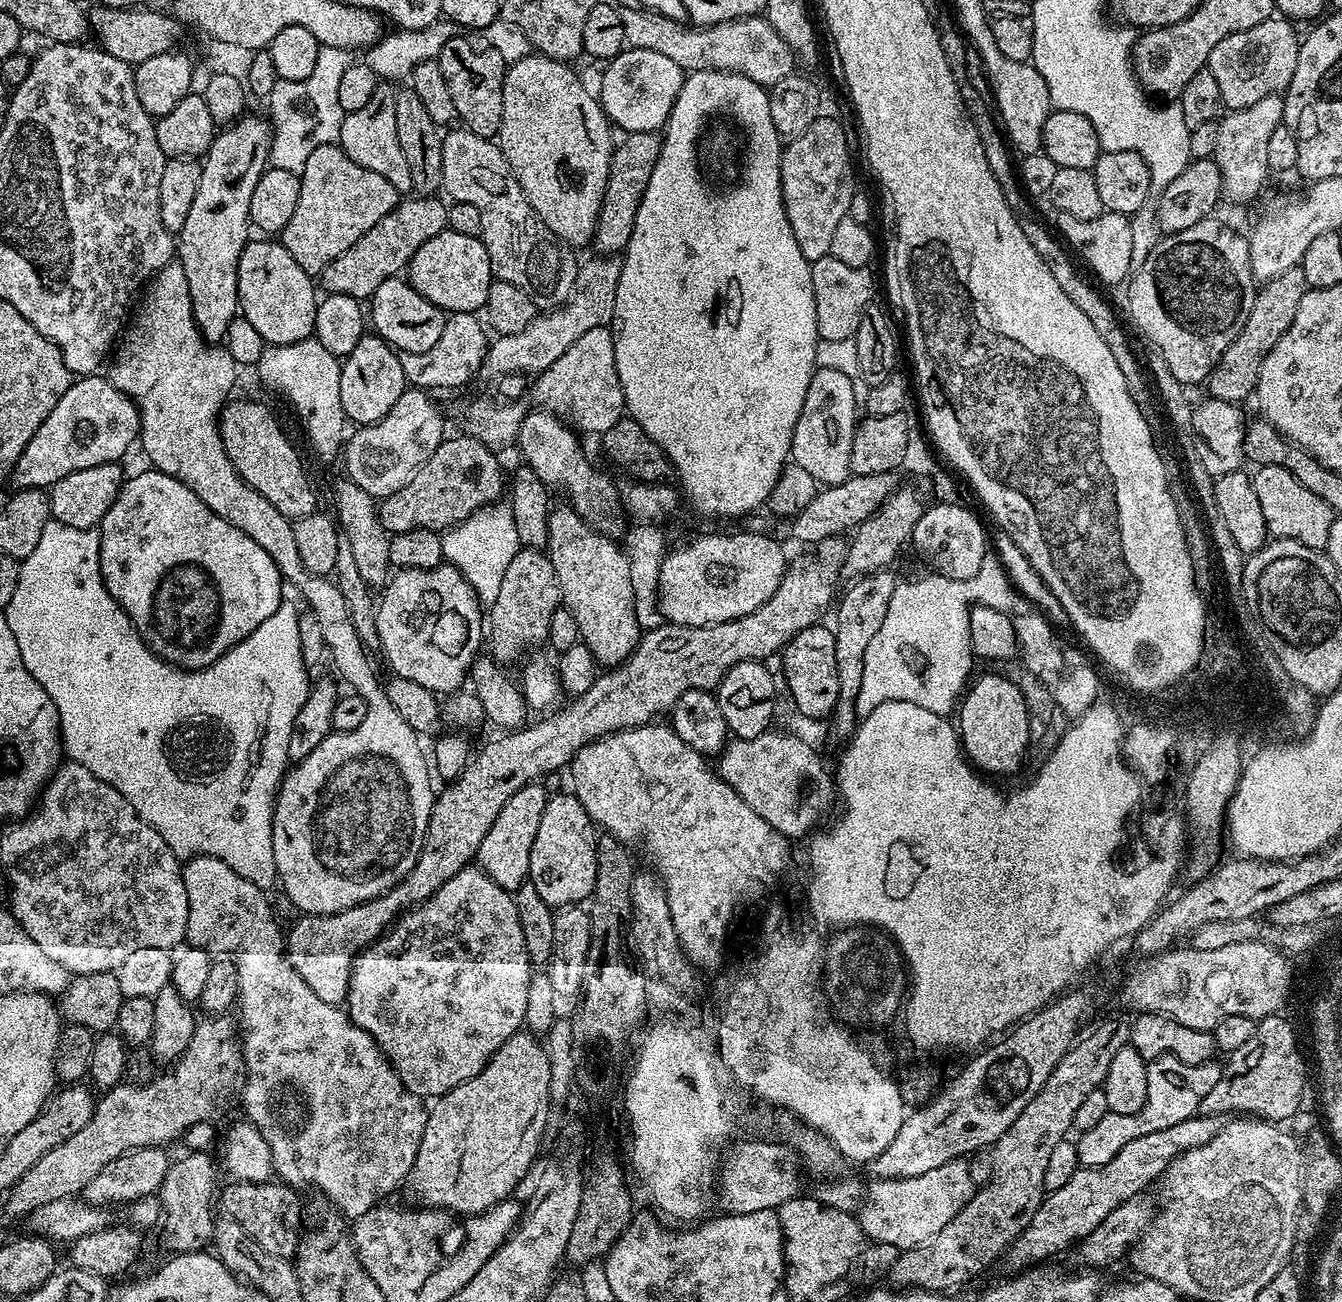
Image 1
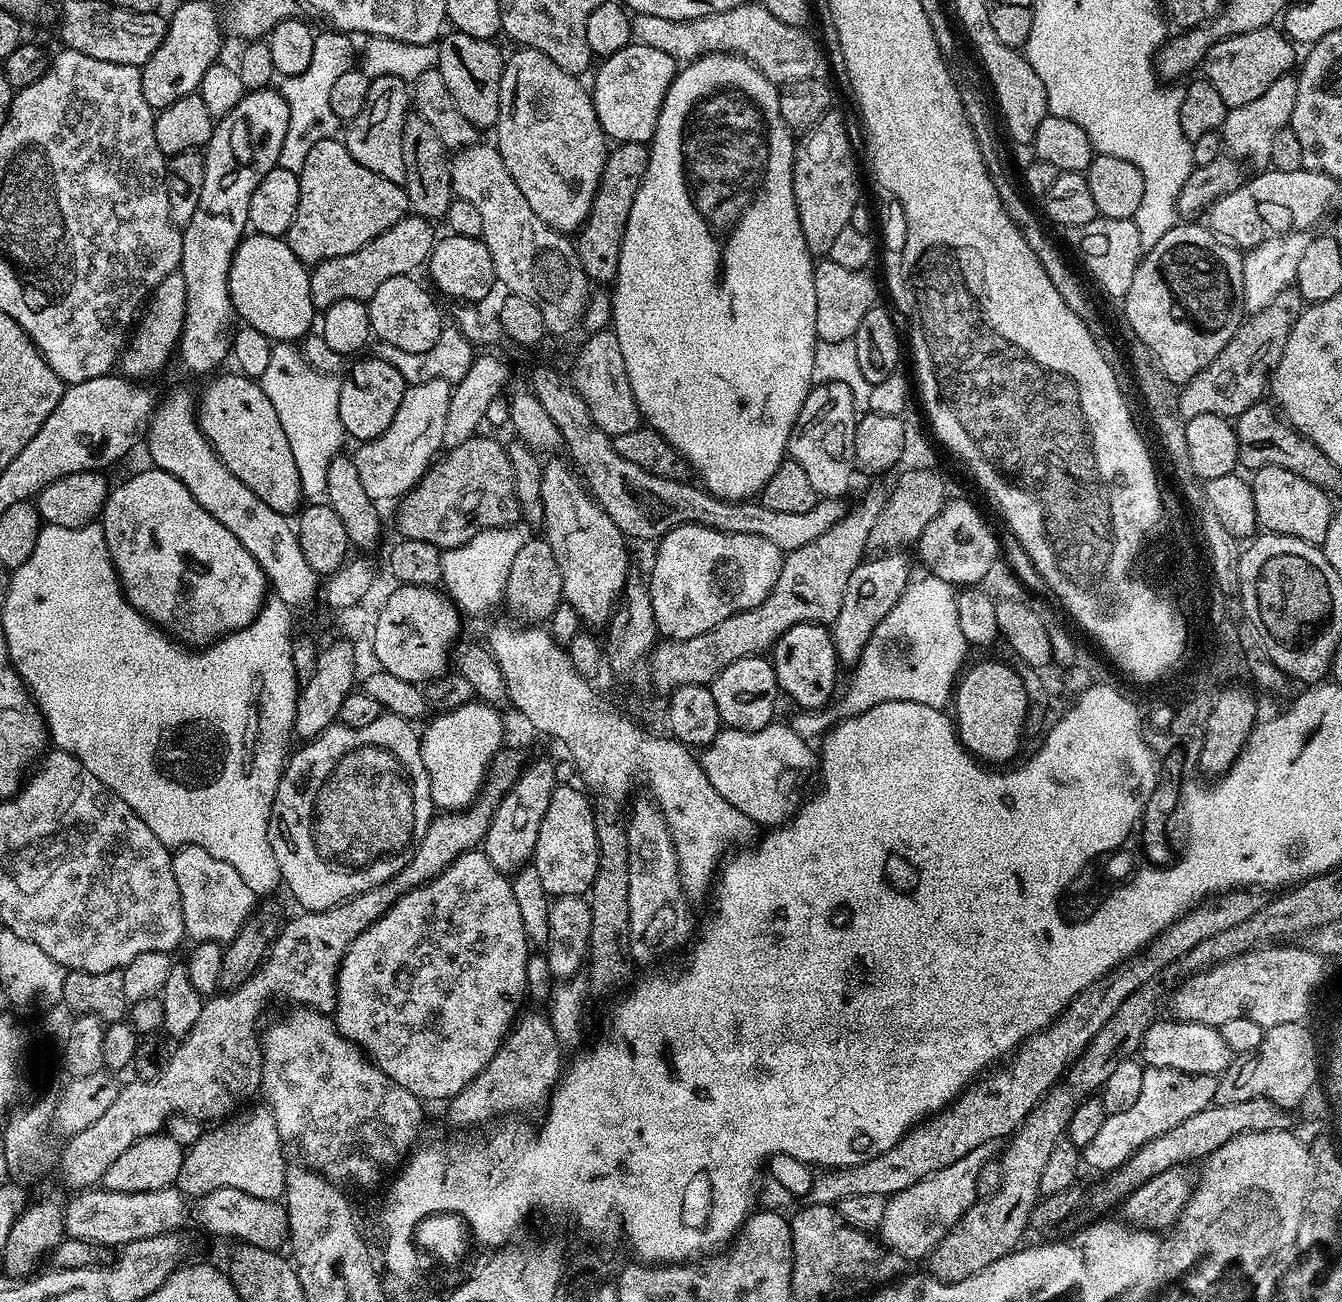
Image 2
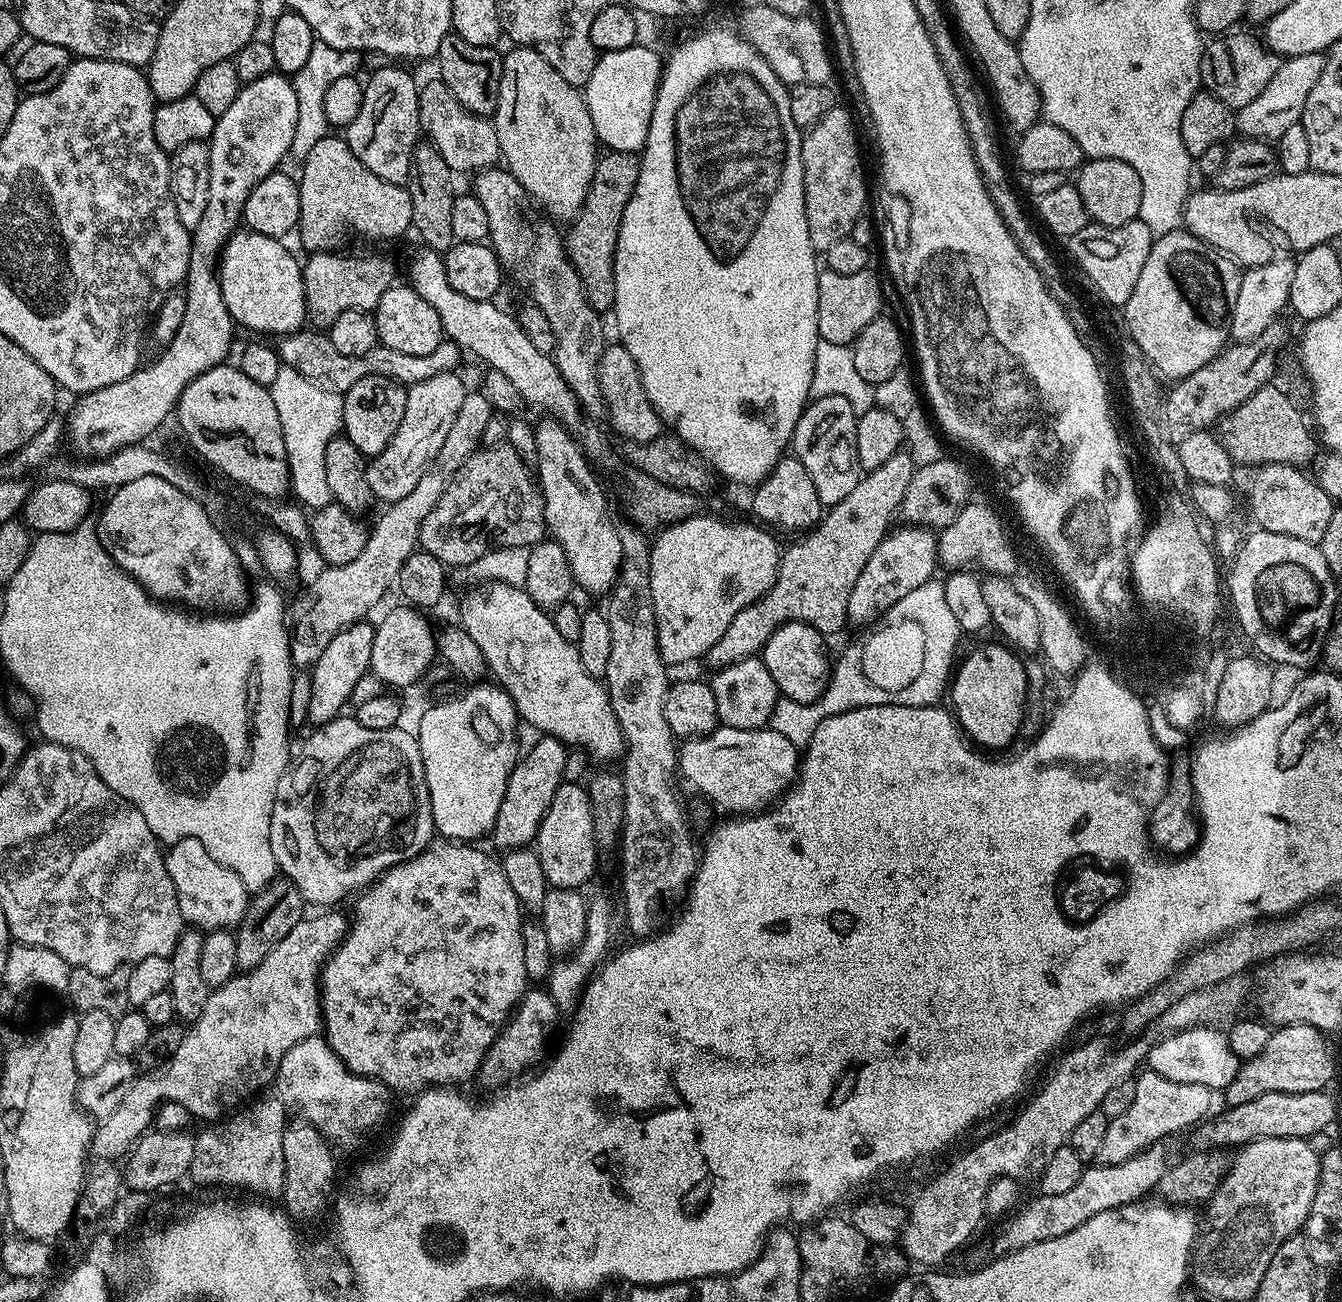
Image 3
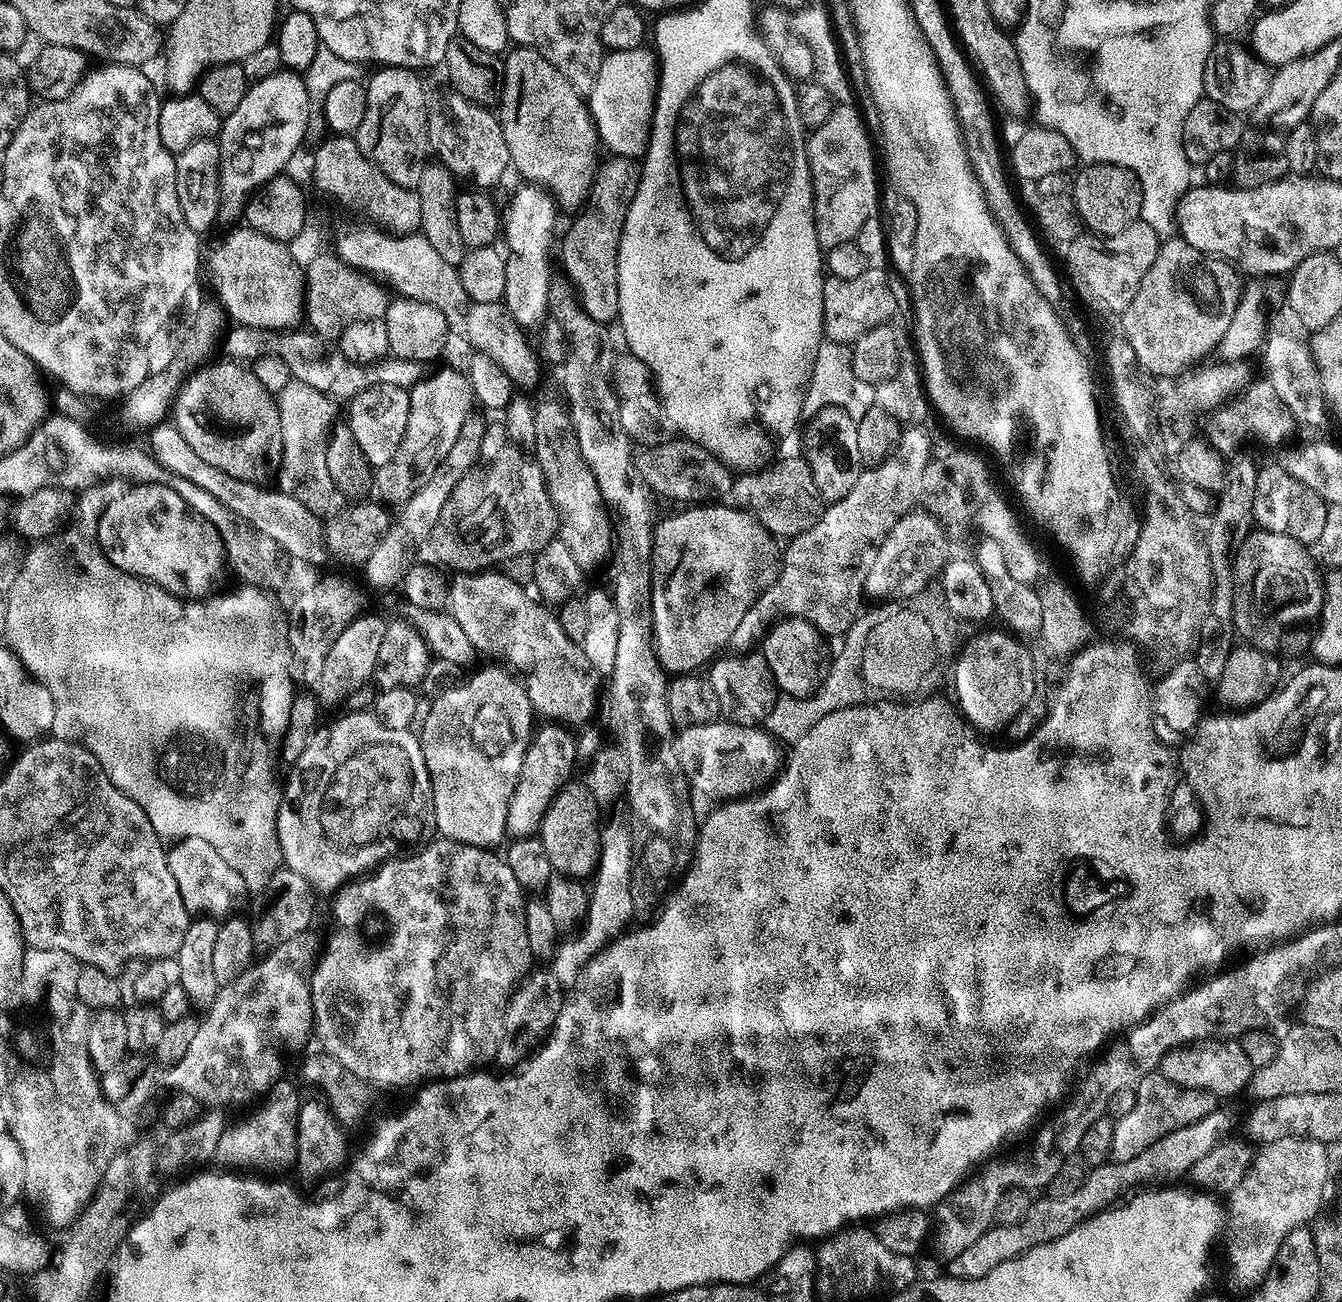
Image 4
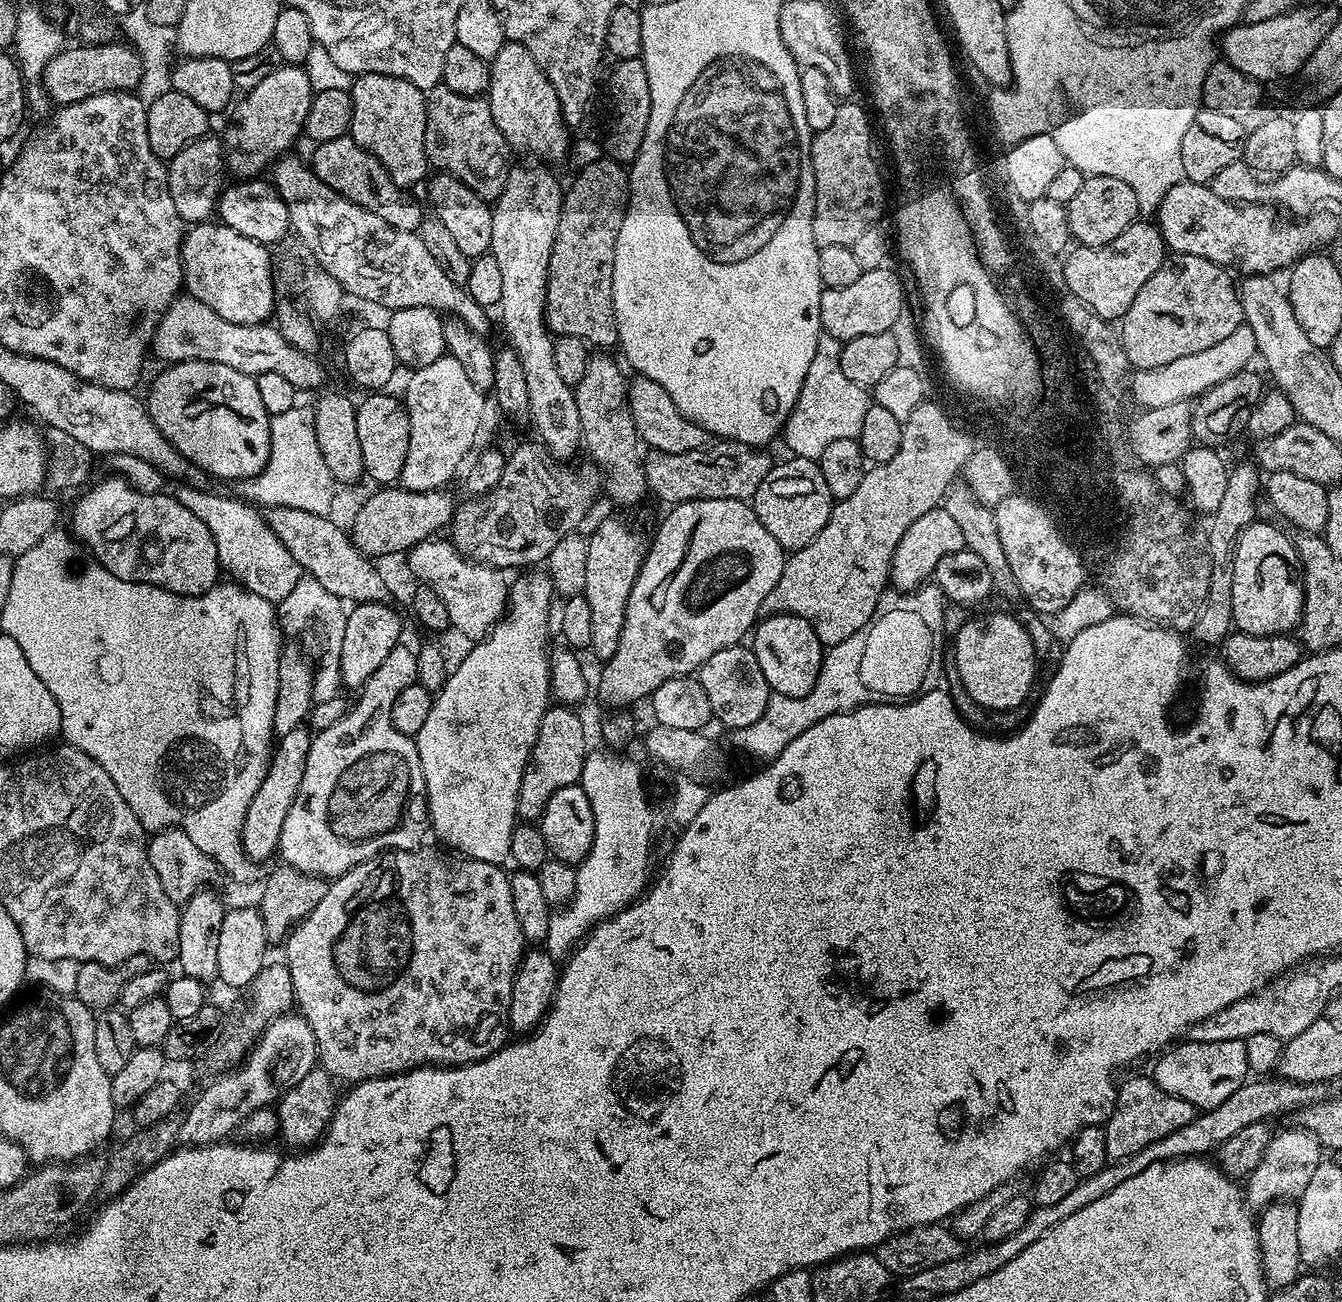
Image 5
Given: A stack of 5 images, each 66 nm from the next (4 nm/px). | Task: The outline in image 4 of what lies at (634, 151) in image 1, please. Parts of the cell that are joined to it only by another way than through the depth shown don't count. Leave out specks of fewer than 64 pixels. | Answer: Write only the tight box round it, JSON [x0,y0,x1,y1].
[558,156,640,326]

